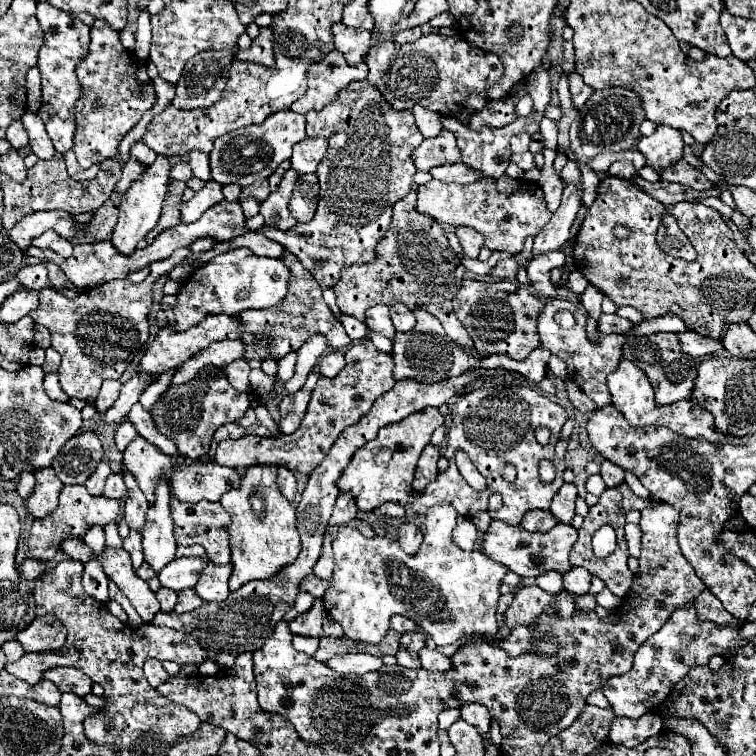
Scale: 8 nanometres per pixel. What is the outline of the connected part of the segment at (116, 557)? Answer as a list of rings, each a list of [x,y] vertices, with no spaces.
[[[107,548],[97,558],[103,566],[103,572],[109,580],[113,580],[119,590],[131,600],[137,614],[151,622],[151,618],[159,612],[159,600],[155,598],[155,592],[147,586],[147,582],[139,578],[131,563],[131,558],[123,548]]]

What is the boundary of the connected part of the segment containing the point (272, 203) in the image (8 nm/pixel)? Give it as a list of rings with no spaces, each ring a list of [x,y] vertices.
[[[289,168],[281,178],[279,188],[275,192],[271,192],[269,198],[261,204],[261,214],[265,216],[265,224],[277,226],[279,230],[289,230],[291,226],[297,224],[291,210],[287,208],[287,202],[291,198],[291,192],[295,188],[297,178],[299,178],[299,172]]]

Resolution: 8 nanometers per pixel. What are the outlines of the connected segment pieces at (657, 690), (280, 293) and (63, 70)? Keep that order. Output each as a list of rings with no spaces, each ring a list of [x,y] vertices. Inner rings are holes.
[[[693,602],[677,608],[669,620],[665,622],[665,626],[655,634],[655,636],[649,636],[647,642],[637,650],[635,654],[635,662],[633,662],[633,668],[627,672],[627,674],[621,674],[621,676],[611,676],[607,680],[607,684],[603,686],[603,694],[605,698],[609,700],[611,704],[611,710],[617,714],[617,716],[627,716],[627,718],[639,718],[647,712],[653,712],[661,706],[661,702],[665,700],[665,696],[671,692],[671,688],[687,676],[687,672],[697,666],[697,664],[707,664],[711,656],[719,654],[723,658],[731,658],[736,651],[745,646],[748,640],[742,639],[739,634],[739,630],[733,628],[733,626],[719,626],[715,622],[700,621],[697,616],[697,610],[693,606]]]
[[[249,248],[229,250],[197,268],[187,280],[181,282],[177,302],[173,306],[175,322],[169,326],[171,330],[185,332],[191,326],[197,326],[207,314],[235,316],[249,308],[271,308],[283,300],[287,292],[287,280],[289,270],[281,260],[255,256]]]
[[[47,2],[37,4],[37,20],[45,30],[45,44],[39,52],[39,70],[41,70],[41,86],[43,86],[43,106],[39,108],[39,116],[45,122],[49,138],[57,152],[69,152],[73,148],[75,134],[75,102],[81,96],[81,86],[75,74],[77,64],[87,56],[89,50],[89,28],[83,26],[71,14],[63,14],[63,10],[49,6]]]

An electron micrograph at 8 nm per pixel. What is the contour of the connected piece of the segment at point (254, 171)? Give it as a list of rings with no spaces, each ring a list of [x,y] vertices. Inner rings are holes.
[[[293,110],[275,112],[259,126],[245,126],[233,130],[215,140],[215,148],[209,154],[211,180],[219,182],[221,186],[225,184],[249,186],[257,180],[265,180],[279,168],[281,162],[291,158],[293,144],[303,138],[305,138],[305,118]]]

